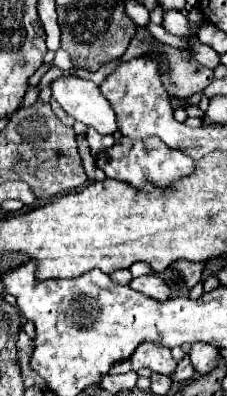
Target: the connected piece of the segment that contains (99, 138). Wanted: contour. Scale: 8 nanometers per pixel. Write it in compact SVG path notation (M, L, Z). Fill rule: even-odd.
M88 128L88 134L86 134L86 140L90 144L90 152L92 152L94 158L96 158L96 154L114 146L114 136L102 136L102 134L98 134L96 130L90 130L90 128Z

